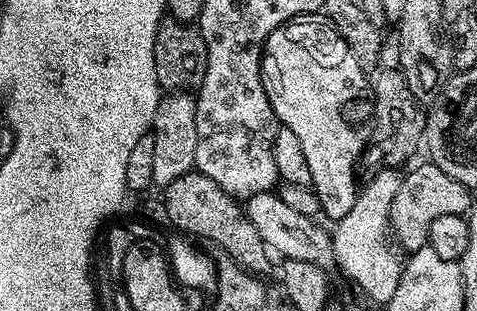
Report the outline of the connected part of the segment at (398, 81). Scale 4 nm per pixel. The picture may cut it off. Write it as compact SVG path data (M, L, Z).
M385 69L377 72L376 78L373 80L372 91L374 87L374 128L371 129L370 135L368 131L368 142L365 144L362 158L360 160L361 166L367 167L367 172L375 173L383 169L398 169L401 168L401 163L409 164L410 158L414 155L414 150L417 147L421 148L424 143L424 136L426 134L426 117L427 112L421 111L419 100L414 98L412 89L408 85L406 76L402 74L401 70L394 69L394 71L385 71Z

